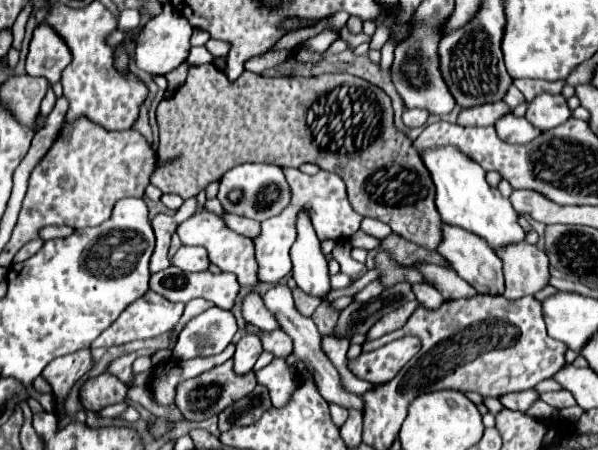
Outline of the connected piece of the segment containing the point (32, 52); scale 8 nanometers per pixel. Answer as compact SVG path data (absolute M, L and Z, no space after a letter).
M47 22L37 24L37 28L33 30L31 44L29 44L29 54L27 54L27 64L25 64L27 74L29 76L45 76L53 84L61 78L61 70L69 62L71 62L71 52L67 50L67 42L63 42L63 38L59 38L59 34L55 34L55 30L51 30L51 26L47 26Z

